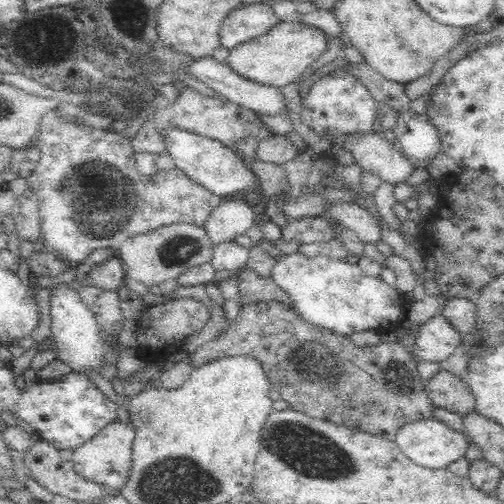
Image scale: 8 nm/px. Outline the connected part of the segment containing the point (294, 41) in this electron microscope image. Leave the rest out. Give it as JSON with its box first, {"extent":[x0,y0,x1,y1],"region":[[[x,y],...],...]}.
{"extent":[227,21,328,89],"region":[[[279,21],[266,34],[233,48],[227,57],[227,65],[236,74],[250,81],[280,89],[300,79],[302,72],[312,62],[316,62],[326,50],[328,50],[328,40],[326,33],[320,27]]]}

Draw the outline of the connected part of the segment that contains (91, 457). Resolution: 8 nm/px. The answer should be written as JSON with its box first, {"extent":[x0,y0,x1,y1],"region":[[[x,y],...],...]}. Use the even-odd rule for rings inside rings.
{"extent":[71,419,135,492],"region":[[[114,419],[110,424],[104,426],[98,434],[94,434],[84,444],[76,447],[71,460],[80,476],[95,480],[98,484],[108,486],[117,492],[128,480],[133,463],[132,447],[134,441],[135,426],[131,421],[124,424],[124,422],[116,422],[116,419]]]}

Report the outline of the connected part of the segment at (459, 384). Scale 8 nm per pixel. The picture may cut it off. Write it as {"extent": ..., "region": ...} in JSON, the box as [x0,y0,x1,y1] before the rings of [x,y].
{"extent":[419,370,474,418],"region":[[[439,370],[435,376],[419,385],[435,407],[448,409],[462,418],[474,411],[474,396],[459,376]]]}

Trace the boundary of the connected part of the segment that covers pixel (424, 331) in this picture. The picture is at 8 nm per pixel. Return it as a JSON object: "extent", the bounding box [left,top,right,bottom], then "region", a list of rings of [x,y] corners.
{"extent":[408,312,463,362],"region":[[[441,312],[419,325],[415,345],[408,347],[410,356],[416,360],[440,362],[446,360],[461,342],[463,333],[455,329]]]}

